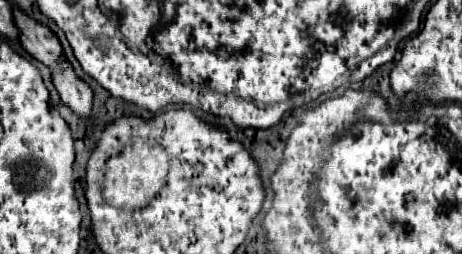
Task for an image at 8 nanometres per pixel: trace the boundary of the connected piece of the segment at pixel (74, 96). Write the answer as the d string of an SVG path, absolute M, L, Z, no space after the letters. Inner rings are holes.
M61 56L61 66L57 72L53 72L53 84L61 96L61 102L69 106L79 116L87 118L91 112L93 92L87 82L77 78L71 62L67 62L65 56Z

